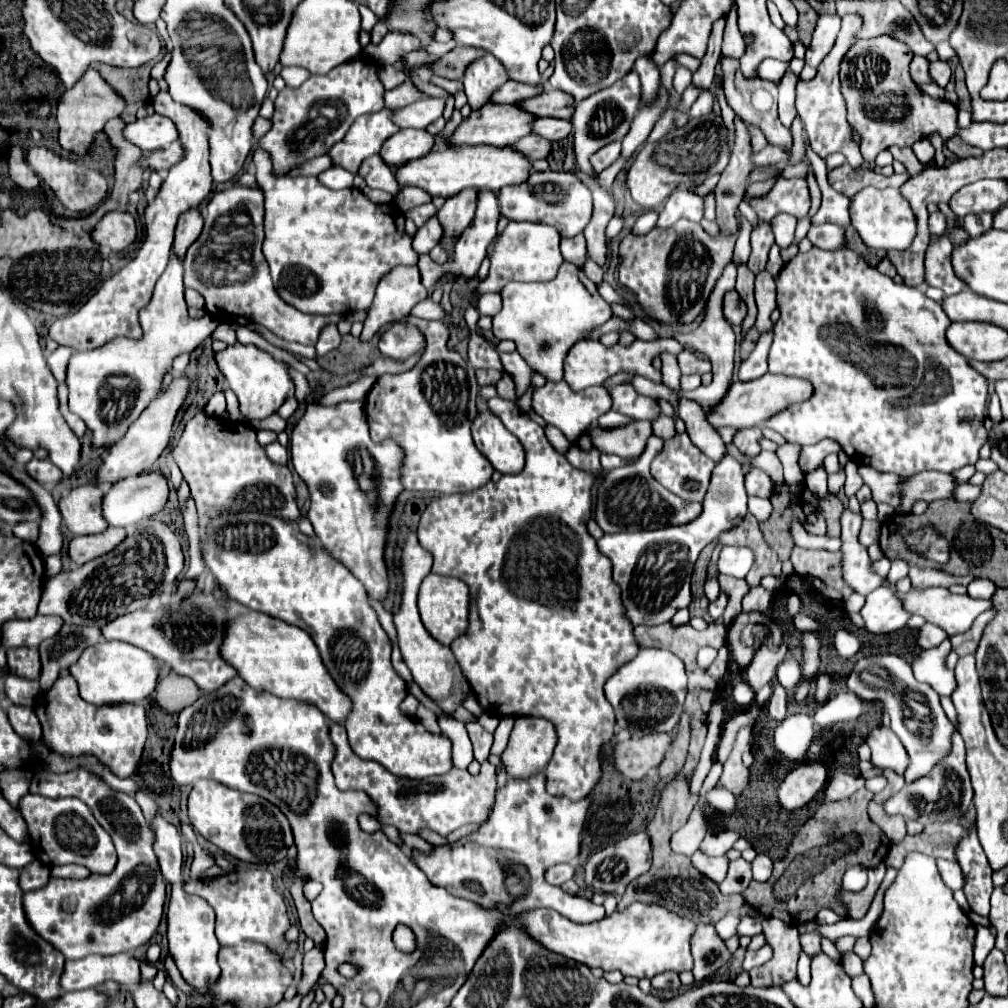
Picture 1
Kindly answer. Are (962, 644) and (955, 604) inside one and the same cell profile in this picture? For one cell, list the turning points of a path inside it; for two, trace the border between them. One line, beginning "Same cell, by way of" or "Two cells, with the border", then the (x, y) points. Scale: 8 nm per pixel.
Two cells, with the border (951, 638), (969, 632), (979, 615), (993, 609)

